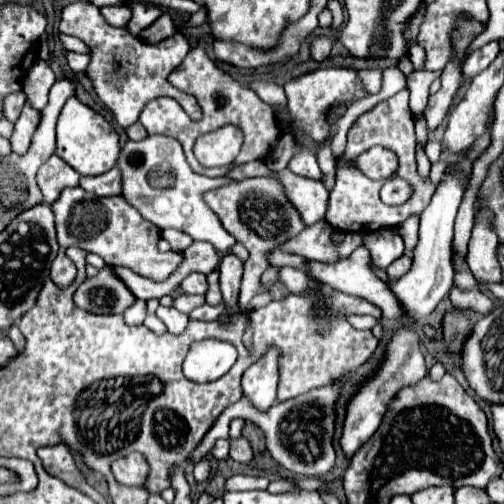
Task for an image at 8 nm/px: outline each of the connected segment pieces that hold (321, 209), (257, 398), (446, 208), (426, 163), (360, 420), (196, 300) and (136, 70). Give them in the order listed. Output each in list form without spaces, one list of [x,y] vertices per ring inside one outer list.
[[[289,168],[273,172],[273,176],[281,182],[285,196],[289,198],[289,202],[293,202],[293,208],[301,214],[301,220],[307,226],[325,218],[329,192],[319,180],[301,178],[299,174],[293,174]]]
[[[269,350],[267,356],[253,364],[251,368],[245,370],[243,378],[241,378],[241,388],[243,388],[243,396],[259,410],[265,412],[269,410],[275,402],[275,390],[277,390],[277,350]]]
[[[447,168],[443,180],[439,182],[429,206],[421,214],[421,228],[419,228],[419,244],[413,250],[413,264],[411,270],[395,280],[391,290],[399,298],[405,314],[411,318],[413,324],[423,320],[427,314],[435,310],[435,306],[449,294],[453,288],[453,266],[451,266],[451,240],[453,240],[453,222],[457,208],[461,204],[465,192],[465,172],[457,168]]]
[[[417,143],[416,146],[416,161],[417,161],[417,170],[419,175],[423,179],[429,178],[431,170],[431,162],[429,161],[429,159],[425,154],[424,146],[421,146],[421,144],[419,143]]]
[[[407,324],[407,326],[399,328],[393,334],[393,338],[389,340],[387,358],[385,358],[383,368],[359,388],[359,392],[355,394],[355,398],[347,406],[347,418],[345,418],[343,436],[341,436],[341,442],[339,442],[343,452],[347,454],[347,458],[351,458],[355,454],[355,450],[359,450],[375,434],[375,430],[377,430],[377,426],[379,426],[379,422],[381,422],[393,394],[397,394],[397,390],[401,390],[401,386],[413,386],[425,374],[427,374],[427,368],[425,368],[423,354],[419,350],[417,334]]]
[[[181,294],[173,300],[173,306],[179,310],[179,312],[191,312],[195,310],[197,306],[203,306],[205,304],[205,296],[187,296],[187,294]]]
[[[73,2],[65,6],[61,14],[59,30],[69,36],[77,36],[91,48],[91,64],[85,70],[87,78],[93,82],[97,96],[109,106],[115,120],[124,129],[137,122],[143,106],[159,96],[171,96],[175,98],[181,108],[187,112],[189,118],[201,118],[201,106],[197,100],[177,88],[173,88],[167,82],[167,76],[173,72],[173,68],[179,66],[179,62],[189,52],[189,42],[183,34],[175,34],[167,40],[161,40],[157,44],[147,44],[141,38],[131,36],[125,28],[113,28],[105,22],[99,8],[91,2]]]

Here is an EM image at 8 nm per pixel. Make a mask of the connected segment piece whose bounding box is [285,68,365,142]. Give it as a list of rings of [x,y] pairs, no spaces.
[[[319,68],[307,74],[301,74],[285,84],[285,94],[287,94],[287,106],[291,110],[293,124],[297,126],[299,132],[305,136],[323,142],[325,136],[329,134],[329,124],[325,120],[325,114],[331,104],[349,104],[357,98],[363,98],[361,82],[357,72],[345,70],[345,68]]]

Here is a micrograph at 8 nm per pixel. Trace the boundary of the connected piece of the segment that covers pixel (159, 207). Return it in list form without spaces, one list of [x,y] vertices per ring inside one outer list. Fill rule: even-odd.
[[[147,136],[139,142],[129,140],[119,154],[117,166],[123,174],[123,196],[141,212],[145,220],[153,222],[161,230],[175,228],[189,234],[193,240],[207,240],[221,254],[231,252],[235,238],[221,226],[219,218],[203,202],[205,190],[225,186],[233,182],[231,178],[207,178],[193,172],[185,160],[181,144],[169,136]]]

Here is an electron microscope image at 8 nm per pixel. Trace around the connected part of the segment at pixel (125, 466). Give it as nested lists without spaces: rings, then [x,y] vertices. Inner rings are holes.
[[[133,452],[133,454],[113,462],[113,474],[121,484],[141,486],[145,482],[145,474],[147,474],[147,462],[141,454]]]

